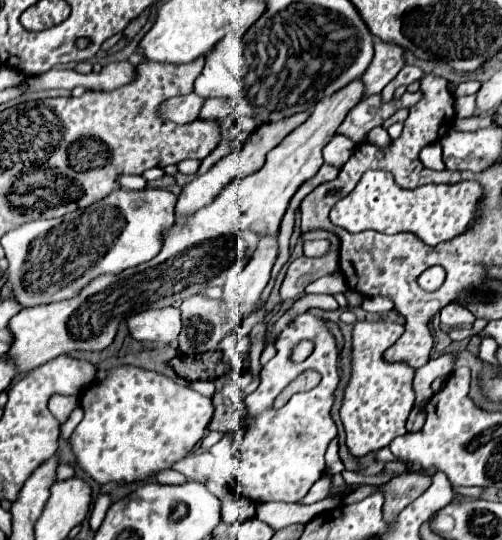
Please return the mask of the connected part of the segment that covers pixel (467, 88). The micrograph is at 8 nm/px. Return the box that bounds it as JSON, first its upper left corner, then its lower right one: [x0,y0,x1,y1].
[454,80,480,98]

